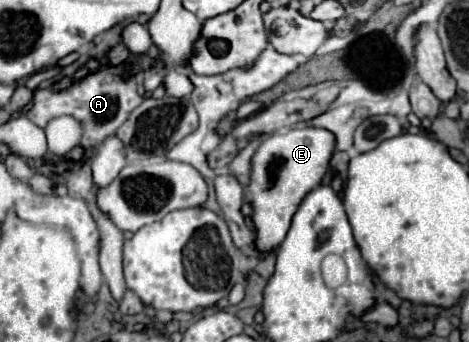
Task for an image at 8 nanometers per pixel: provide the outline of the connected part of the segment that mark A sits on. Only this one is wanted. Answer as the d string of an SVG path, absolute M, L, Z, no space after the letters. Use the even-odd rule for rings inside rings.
M105 68L97 74L91 74L89 78L81 80L81 82L73 84L69 90L55 92L51 88L43 88L43 90L35 92L33 108L27 112L27 118L33 124L37 124L39 128L45 128L51 118L69 114L69 116L77 118L83 126L83 138L81 138L83 148L93 150L93 146L97 146L97 142L101 142L101 138L105 138L105 134L113 134L141 102L143 102L143 96L137 92L135 78L121 80L119 68Z

